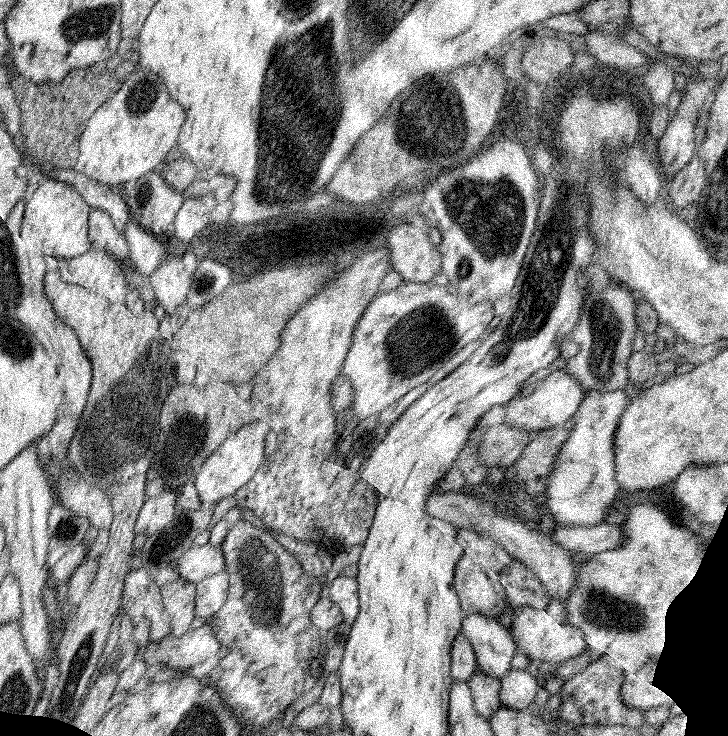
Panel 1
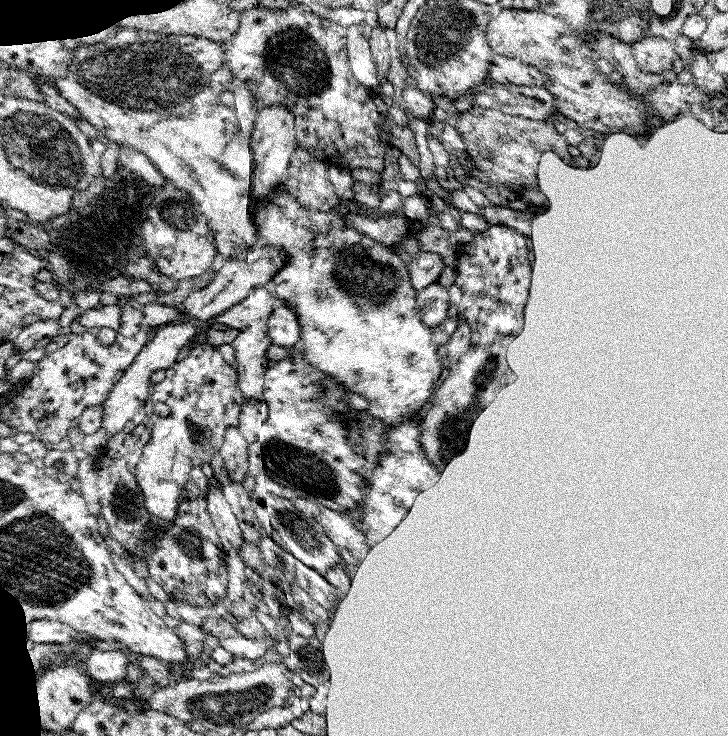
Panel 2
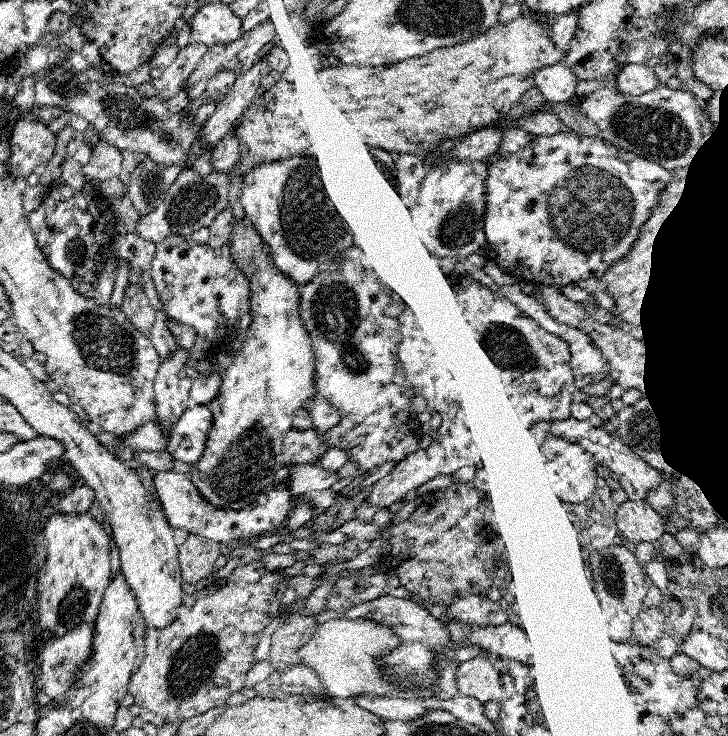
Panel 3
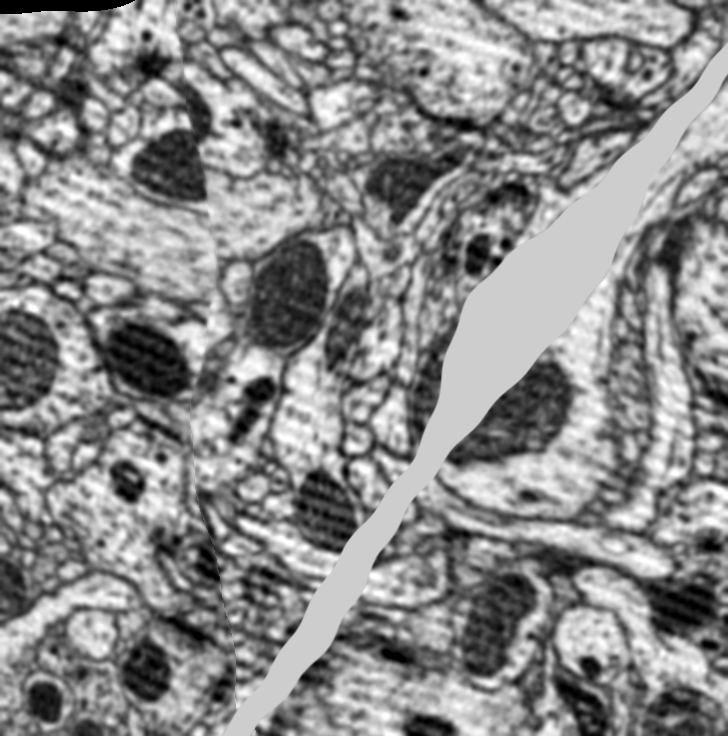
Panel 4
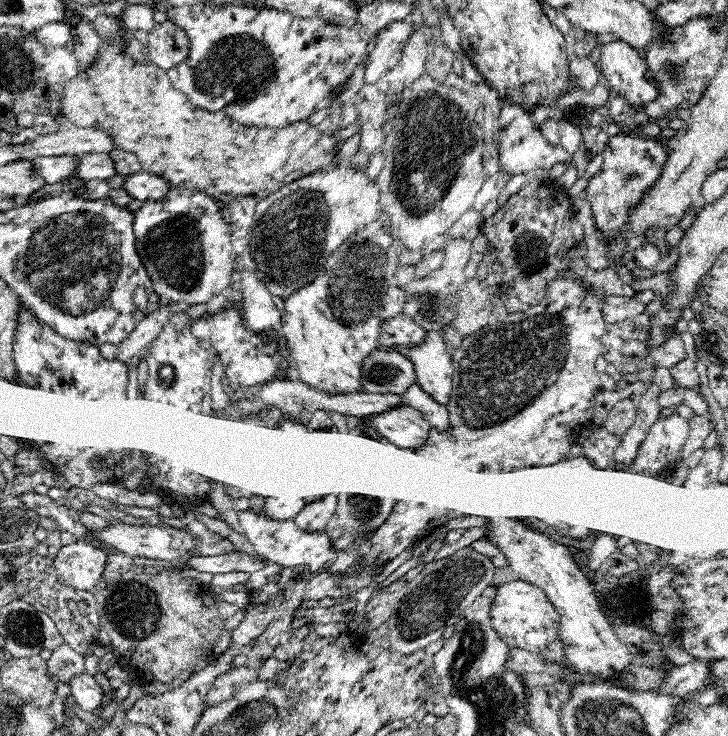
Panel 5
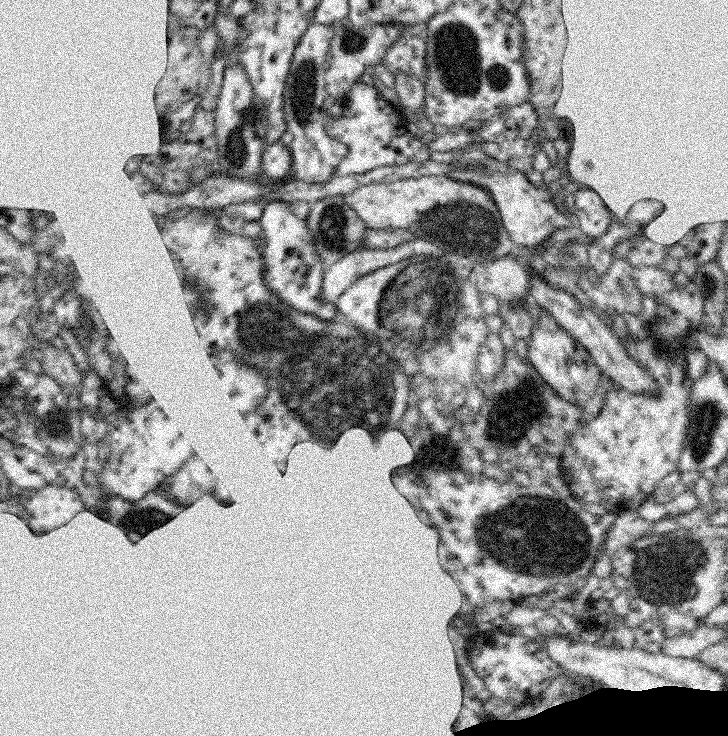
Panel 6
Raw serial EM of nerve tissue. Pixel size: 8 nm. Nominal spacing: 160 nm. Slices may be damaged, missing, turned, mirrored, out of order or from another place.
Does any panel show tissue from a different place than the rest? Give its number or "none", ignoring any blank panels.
1

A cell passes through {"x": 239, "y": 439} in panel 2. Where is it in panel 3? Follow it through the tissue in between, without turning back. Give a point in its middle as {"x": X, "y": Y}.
{"x": 140, "y": 313}

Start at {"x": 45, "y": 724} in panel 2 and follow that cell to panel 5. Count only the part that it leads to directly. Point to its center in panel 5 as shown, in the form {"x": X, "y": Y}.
{"x": 681, "y": 63}

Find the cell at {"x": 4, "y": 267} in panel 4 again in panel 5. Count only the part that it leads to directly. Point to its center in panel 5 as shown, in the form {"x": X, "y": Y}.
{"x": 55, "y": 170}

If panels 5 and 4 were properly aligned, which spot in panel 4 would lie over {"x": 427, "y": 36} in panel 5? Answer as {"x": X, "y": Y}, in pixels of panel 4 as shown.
{"x": 361, "y": 98}

